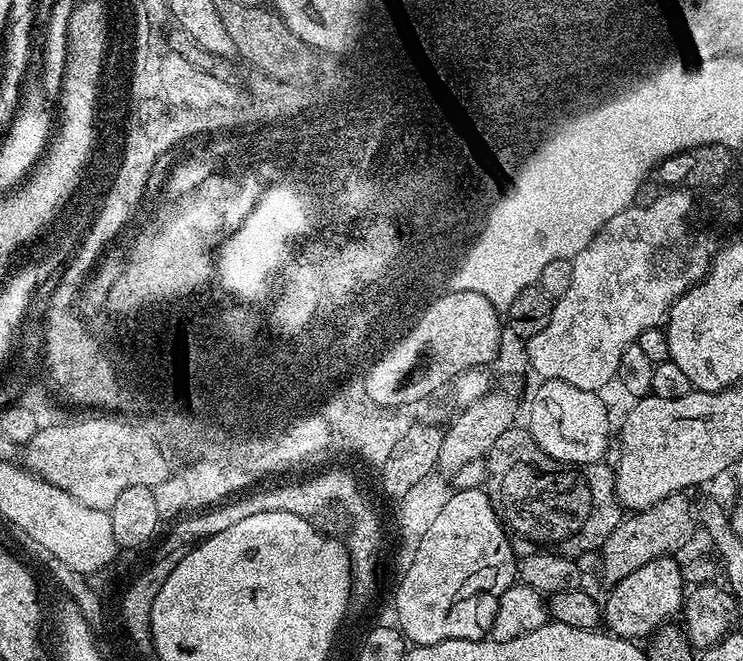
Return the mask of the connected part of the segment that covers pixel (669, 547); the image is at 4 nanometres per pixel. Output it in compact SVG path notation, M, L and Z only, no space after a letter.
M671 492L662 502L650 506L644 512L632 512L621 519L620 525L606 538L604 547L599 549L600 568L609 585L617 584L626 574L634 574L646 562L660 556L675 553L695 532L698 532L697 517L693 501L687 500L684 492Z

